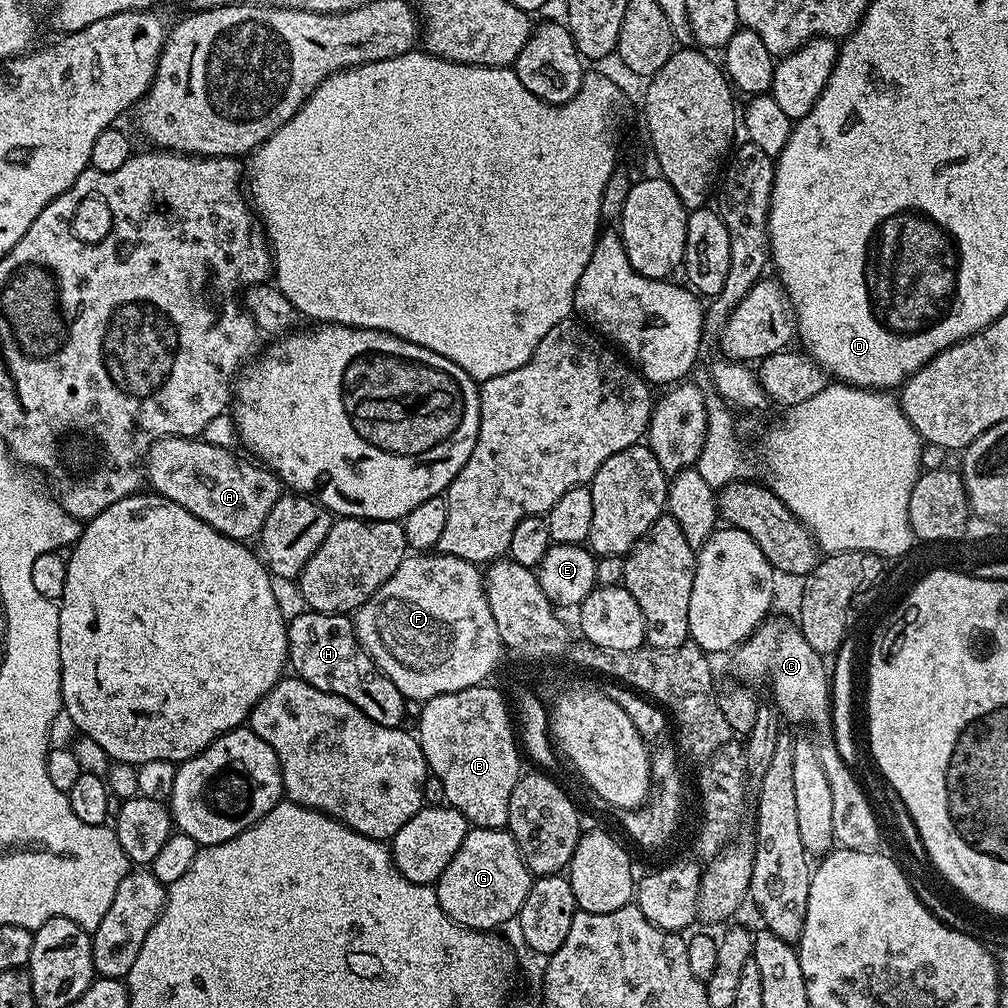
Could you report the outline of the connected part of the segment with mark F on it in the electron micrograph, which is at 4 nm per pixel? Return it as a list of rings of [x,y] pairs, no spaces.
[[[409,554],[405,556],[404,561],[398,566],[398,570],[394,570],[394,574],[390,574],[390,578],[386,578],[386,582],[382,582],[380,589],[361,608],[356,609],[354,631],[361,648],[370,654],[370,658],[384,671],[386,678],[390,678],[390,682],[394,682],[394,686],[398,686],[398,690],[408,702],[412,702],[412,700],[423,702],[442,694],[483,685],[487,681],[484,679],[495,670],[496,663],[500,660],[500,652],[502,653],[498,626],[494,622],[494,614],[490,614],[490,602],[484,593],[484,577],[481,569],[475,564],[453,556],[439,554]]]

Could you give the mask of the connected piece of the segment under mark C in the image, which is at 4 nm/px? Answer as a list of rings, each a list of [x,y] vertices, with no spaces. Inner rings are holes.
[[[767,617],[747,640],[735,648],[732,668],[737,679],[752,682],[768,682],[772,690],[773,704],[785,721],[806,722],[812,726],[814,743],[818,750],[819,765],[825,771],[833,799],[833,839],[844,848],[859,852],[873,851],[879,844],[880,820],[869,804],[861,781],[856,780],[849,765],[843,762],[832,736],[830,720],[830,674],[823,655],[806,642],[800,628],[782,619]]]

